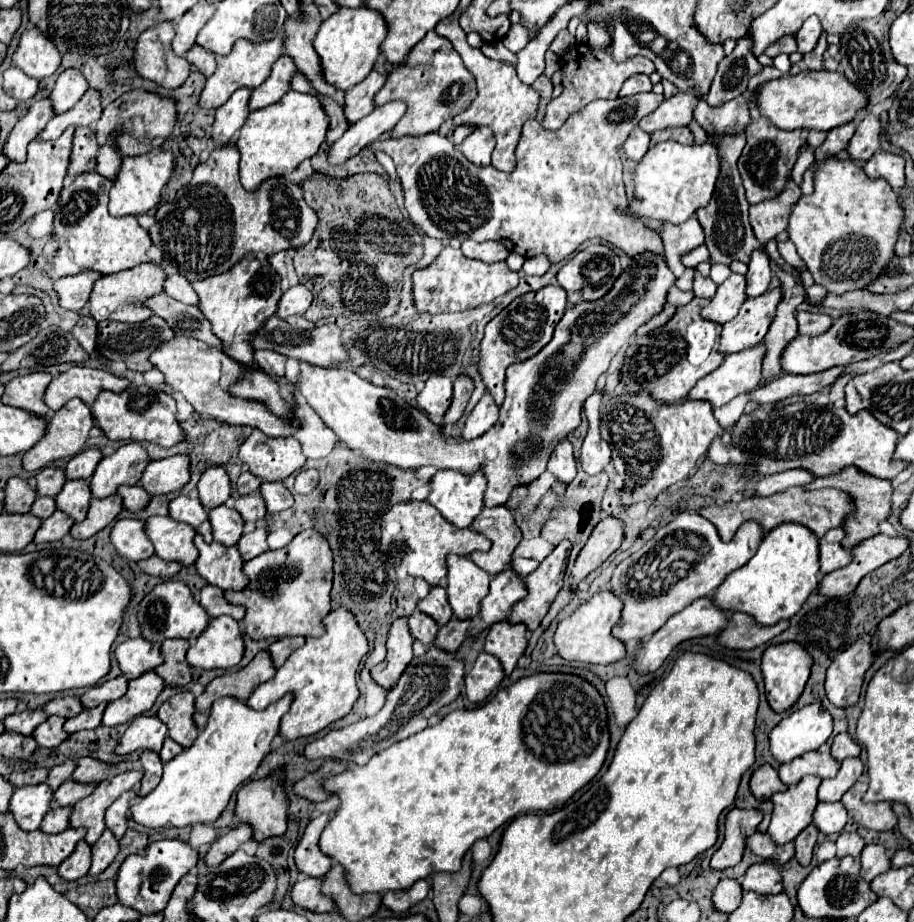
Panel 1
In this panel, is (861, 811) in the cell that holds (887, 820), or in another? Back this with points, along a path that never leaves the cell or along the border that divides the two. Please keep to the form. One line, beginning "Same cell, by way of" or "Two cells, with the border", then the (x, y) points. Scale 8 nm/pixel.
Same cell, by way of (874, 815)

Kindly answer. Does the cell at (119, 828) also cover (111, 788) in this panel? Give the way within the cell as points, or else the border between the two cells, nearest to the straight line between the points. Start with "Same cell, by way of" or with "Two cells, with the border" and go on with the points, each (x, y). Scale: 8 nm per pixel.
Two cells, with the border (107, 830), (105, 824), (106, 809), (111, 807), (112, 803), (122, 796), (122, 793), (132, 790)

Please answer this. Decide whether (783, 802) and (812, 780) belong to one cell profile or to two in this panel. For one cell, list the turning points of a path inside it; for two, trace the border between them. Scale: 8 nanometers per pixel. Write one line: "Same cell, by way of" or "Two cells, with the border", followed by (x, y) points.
Same cell, by way of (797, 797)

